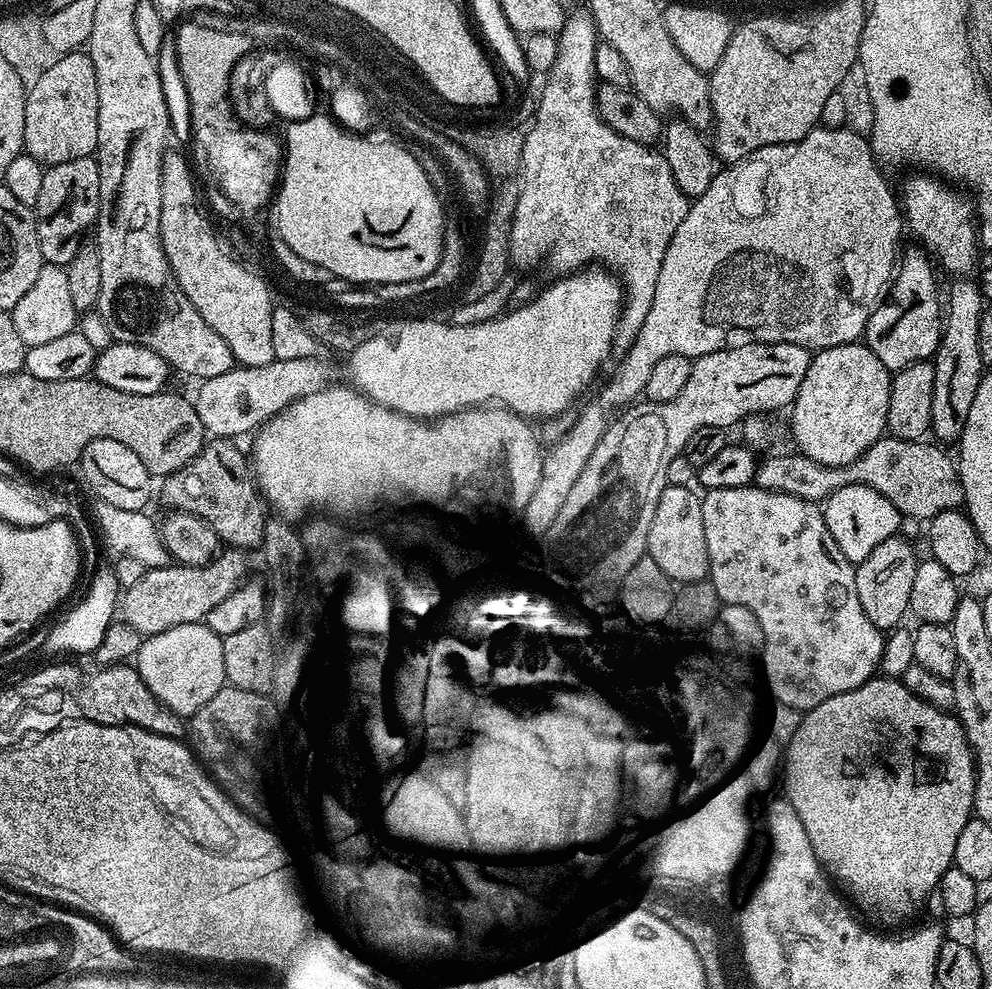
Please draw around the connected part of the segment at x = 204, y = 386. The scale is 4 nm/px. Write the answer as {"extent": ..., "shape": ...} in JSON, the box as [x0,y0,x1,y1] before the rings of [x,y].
{"extent":[194,358,333,438],"shape":[[[286,358],[271,360],[266,366],[234,366],[226,374],[218,374],[218,378],[203,381],[194,395],[194,403],[205,433],[212,438],[237,438],[243,432],[259,429],[265,420],[298,397],[313,393],[333,379],[327,362],[320,359]]]}

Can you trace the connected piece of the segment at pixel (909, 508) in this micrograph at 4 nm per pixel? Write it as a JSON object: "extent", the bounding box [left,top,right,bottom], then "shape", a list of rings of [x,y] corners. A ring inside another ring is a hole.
{"extent":[755,436,964,520],"shape":[[[884,436],[854,462],[846,466],[824,466],[814,458],[803,454],[796,456],[768,456],[757,465],[755,487],[786,492],[803,500],[823,502],[834,490],[842,490],[847,484],[861,484],[878,490],[890,498],[901,515],[929,520],[943,510],[960,508],[964,502],[959,469],[955,461],[938,447],[925,441],[898,439]]]}

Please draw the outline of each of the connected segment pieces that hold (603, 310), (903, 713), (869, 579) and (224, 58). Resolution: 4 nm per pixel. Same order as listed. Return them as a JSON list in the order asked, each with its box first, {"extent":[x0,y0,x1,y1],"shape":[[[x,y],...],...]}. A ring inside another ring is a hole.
[{"extent":[348,266,624,418],"shape":[[[585,266],[575,272],[569,272],[553,279],[549,288],[544,288],[537,294],[536,300],[529,304],[524,304],[521,308],[513,307],[492,320],[478,322],[477,324],[454,324],[440,320],[404,320],[401,324],[392,324],[385,332],[373,331],[366,342],[357,344],[351,349],[348,360],[348,376],[355,387],[359,388],[365,396],[372,400],[385,404],[387,408],[393,408],[396,412],[404,412],[408,416],[417,418],[439,418],[449,416],[452,412],[460,412],[463,408],[471,406],[482,406],[487,402],[502,402],[503,407],[525,417],[532,416],[556,416],[559,412],[564,412],[584,391],[588,388],[588,383],[600,372],[600,367],[604,364],[604,359],[611,354],[612,348],[616,344],[616,330],[620,326],[620,314],[624,311],[624,286],[615,271],[604,266]]]},{"extent":[786,674,976,920],"shape":[[[880,674],[846,694],[834,694],[834,698],[826,698],[826,702],[822,702],[807,713],[790,747],[792,747],[792,754],[788,766],[790,780],[786,799],[798,810],[815,843],[815,850],[820,860],[824,861],[829,873],[839,881],[843,891],[854,901],[855,907],[861,913],[880,915],[884,920],[904,920],[911,912],[918,911],[923,906],[924,899],[931,892],[933,895],[939,889],[940,880],[946,874],[946,870],[953,867],[954,848],[958,846],[958,836],[962,834],[962,828],[966,826],[968,820],[973,819],[974,816],[976,762],[966,751],[966,735],[959,719],[951,711],[936,708],[928,700],[916,696],[906,687],[903,679],[889,678]]]},{"extent":[856,534,920,630],"shape":[[[897,534],[882,542],[882,546],[878,546],[856,570],[862,608],[866,610],[866,616],[882,630],[895,629],[903,621],[900,619],[909,615],[912,606],[910,594],[914,591],[914,574],[918,574],[920,560],[916,556],[915,546],[902,537]]]},{"extent":[174,24,249,120],"shape":[[[183,24],[174,32],[178,70],[182,74],[182,82],[186,82],[190,112],[196,112],[196,120],[204,120],[204,112],[212,112],[212,108],[220,108],[220,104],[229,100],[230,74],[240,60],[236,50],[242,50],[244,56],[249,55],[249,52],[244,48],[244,36],[228,36],[231,27],[211,28],[208,24]]]}]

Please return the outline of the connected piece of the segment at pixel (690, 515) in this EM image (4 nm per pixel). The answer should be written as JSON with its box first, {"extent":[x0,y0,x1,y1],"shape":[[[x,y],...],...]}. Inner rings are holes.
{"extent":[648,484,709,582],"shape":[[[669,484],[662,490],[662,498],[658,498],[654,522],[650,522],[648,547],[651,555],[667,569],[673,581],[691,582],[709,575],[708,538],[703,505],[703,495],[695,487],[687,484]]]}

